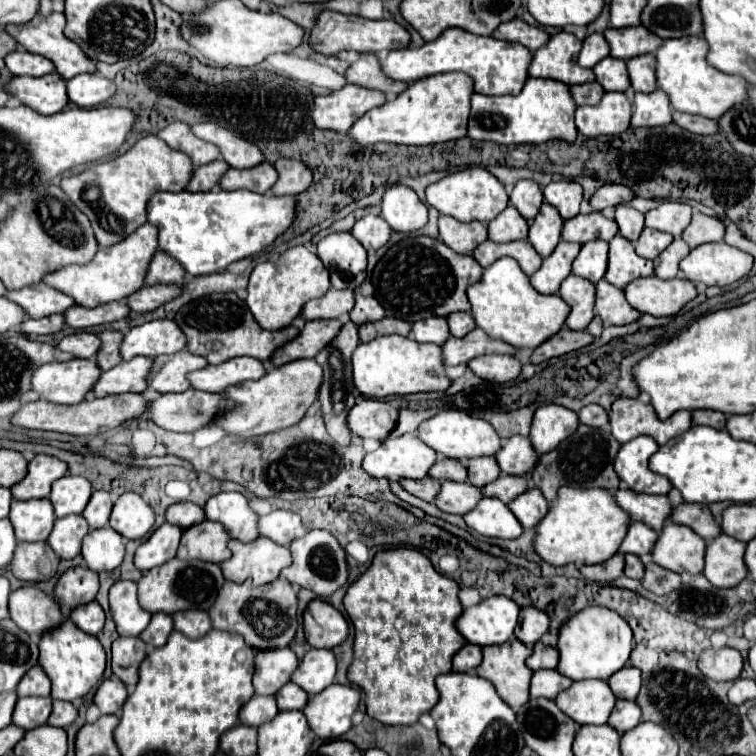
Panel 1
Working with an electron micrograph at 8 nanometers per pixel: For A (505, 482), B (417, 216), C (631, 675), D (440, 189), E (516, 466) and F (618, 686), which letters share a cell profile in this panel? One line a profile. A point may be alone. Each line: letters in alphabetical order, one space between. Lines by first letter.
A
B
C F
D
E

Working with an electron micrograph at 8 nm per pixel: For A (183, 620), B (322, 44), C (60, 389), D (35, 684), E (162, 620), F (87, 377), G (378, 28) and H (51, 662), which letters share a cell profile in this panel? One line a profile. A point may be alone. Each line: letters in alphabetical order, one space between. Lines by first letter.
A
B G
C F
D
E
H

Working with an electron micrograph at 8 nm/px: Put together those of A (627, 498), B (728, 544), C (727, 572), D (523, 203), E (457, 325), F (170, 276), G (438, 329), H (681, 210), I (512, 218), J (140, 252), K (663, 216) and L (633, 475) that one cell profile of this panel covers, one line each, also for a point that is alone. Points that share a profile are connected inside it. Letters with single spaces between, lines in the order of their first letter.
A
B C
D
E
F
G
H K
I
J
L

